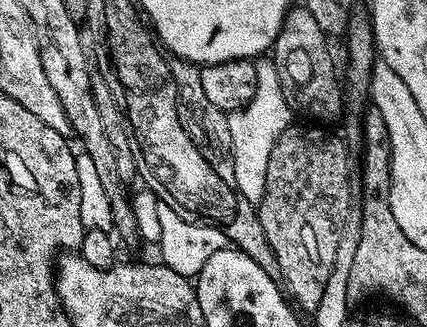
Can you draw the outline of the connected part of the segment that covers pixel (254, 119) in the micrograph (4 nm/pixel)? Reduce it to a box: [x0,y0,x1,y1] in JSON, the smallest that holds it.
[228,57,294,205]

